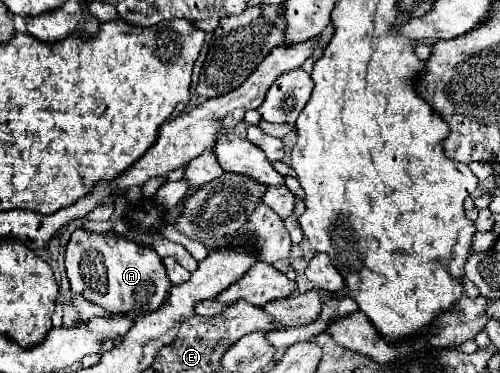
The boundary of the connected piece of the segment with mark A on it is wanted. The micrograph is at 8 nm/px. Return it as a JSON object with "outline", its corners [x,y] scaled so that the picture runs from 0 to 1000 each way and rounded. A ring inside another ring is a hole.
{"outline":[[[154,609],[142,625],[130,673],[130,716],[142,759],[146,791],[166,791],[182,812],[206,823],[214,839],[298,828],[310,834],[330,796],[338,791],[342,753],[334,748],[322,689],[310,668],[270,657],[238,630],[182,625],[166,609]],[[178,630],[218,635],[218,641],[178,641]]]}

